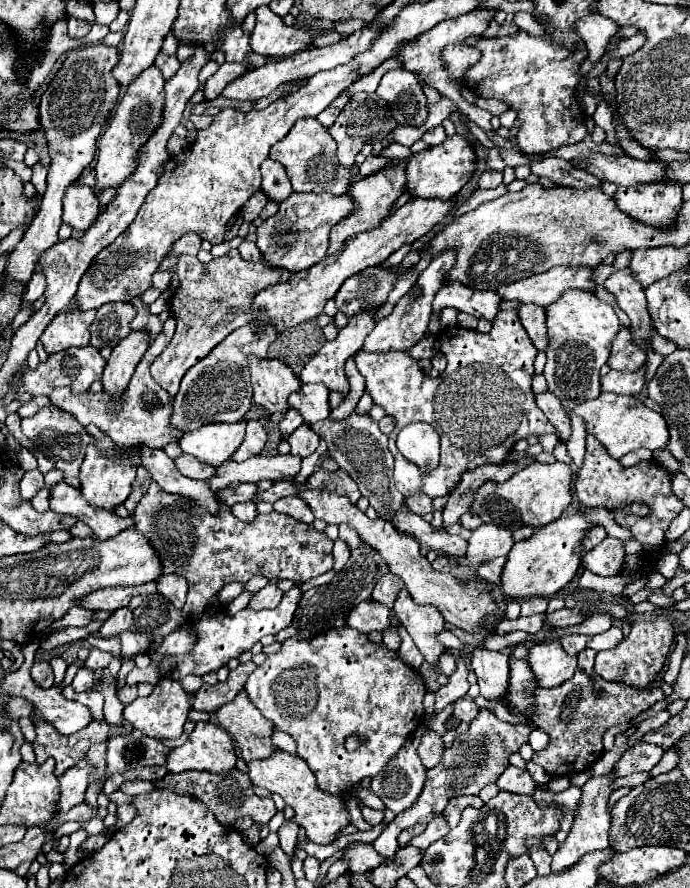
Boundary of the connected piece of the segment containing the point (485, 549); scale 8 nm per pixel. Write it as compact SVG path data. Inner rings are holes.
M481 525L473 531L469 539L469 549L467 549L467 559L469 567L477 571L481 563L487 563L499 555L507 555L513 547L513 533L497 527L497 525Z

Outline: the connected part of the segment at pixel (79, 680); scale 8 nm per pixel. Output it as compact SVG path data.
M83 667L75 675L71 686L76 692L84 692L94 685L94 671Z

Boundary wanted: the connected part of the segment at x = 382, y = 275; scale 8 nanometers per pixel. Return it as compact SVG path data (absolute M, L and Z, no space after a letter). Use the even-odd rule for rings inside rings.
M381 265L369 267L353 277L349 277L335 295L337 309L347 317L363 311L365 305L379 307L387 301L387 295L395 283L397 275L391 269L383 269Z

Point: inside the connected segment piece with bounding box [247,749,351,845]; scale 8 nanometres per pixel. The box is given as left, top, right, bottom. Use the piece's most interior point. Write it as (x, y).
(322, 816)

